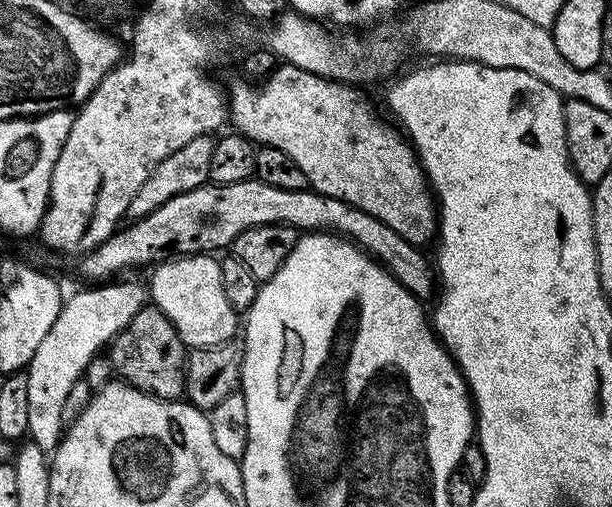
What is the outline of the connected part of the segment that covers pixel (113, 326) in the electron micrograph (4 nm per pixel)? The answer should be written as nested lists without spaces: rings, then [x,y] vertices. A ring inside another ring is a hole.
[[[107,282],[102,286],[87,286],[84,292],[79,292],[76,296],[68,295],[64,299],[61,314],[57,314],[57,322],[53,322],[49,334],[45,334],[41,346],[37,346],[37,354],[33,354],[30,364],[25,369],[29,386],[29,422],[26,435],[30,443],[41,446],[41,450],[48,454],[54,453],[65,431],[61,410],[64,409],[65,398],[68,397],[69,390],[84,375],[89,362],[110,345],[116,334],[135,317],[137,310],[141,310],[144,306],[144,285],[142,288],[139,284],[111,283],[115,282]]]

